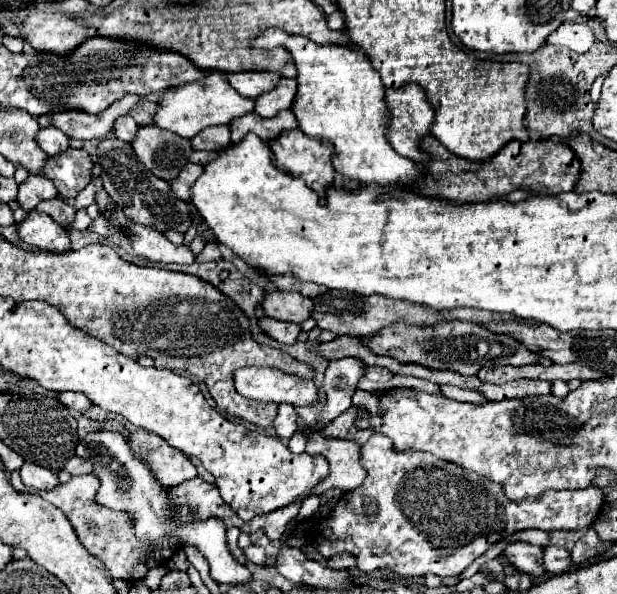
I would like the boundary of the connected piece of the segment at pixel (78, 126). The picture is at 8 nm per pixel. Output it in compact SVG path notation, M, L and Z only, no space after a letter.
M130 94L130 96L124 96L124 98L116 100L102 114L92 116L92 114L78 112L78 110L66 110L66 112L52 114L52 122L58 130L68 134L70 138L104 140L104 138L114 136L114 122L120 116L130 114L130 110L134 106L138 106L140 102L142 102L142 98L136 98L136 94Z

